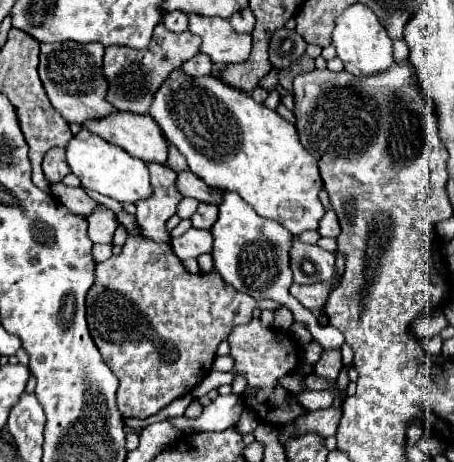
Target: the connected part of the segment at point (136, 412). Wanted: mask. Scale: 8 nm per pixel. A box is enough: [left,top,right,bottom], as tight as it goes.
[86,235,280,421]

